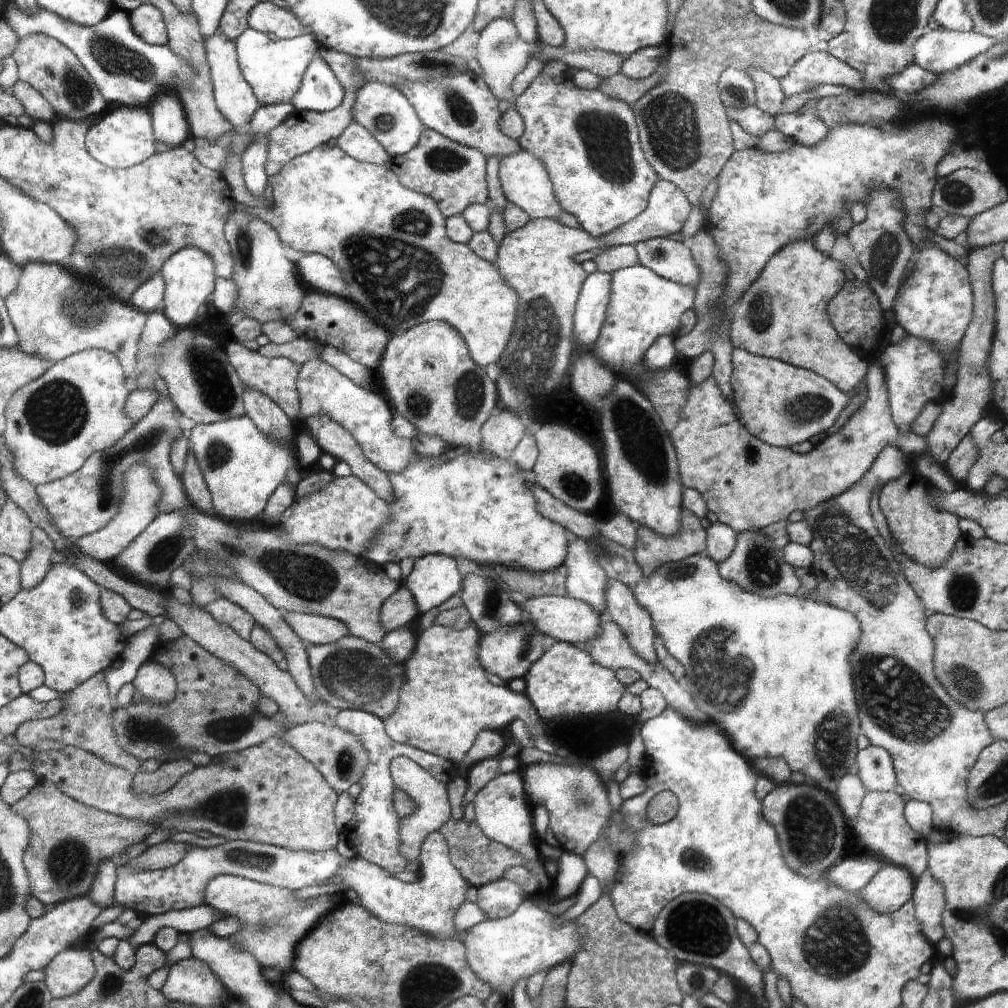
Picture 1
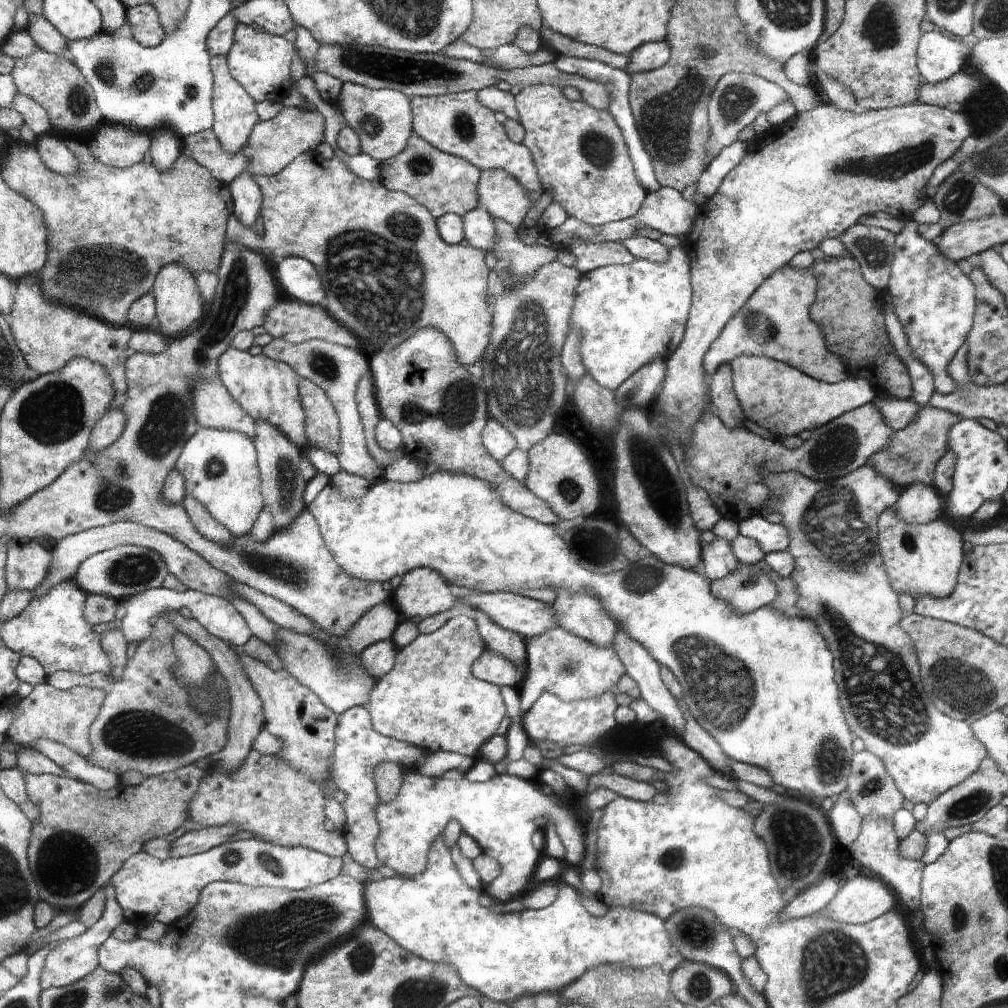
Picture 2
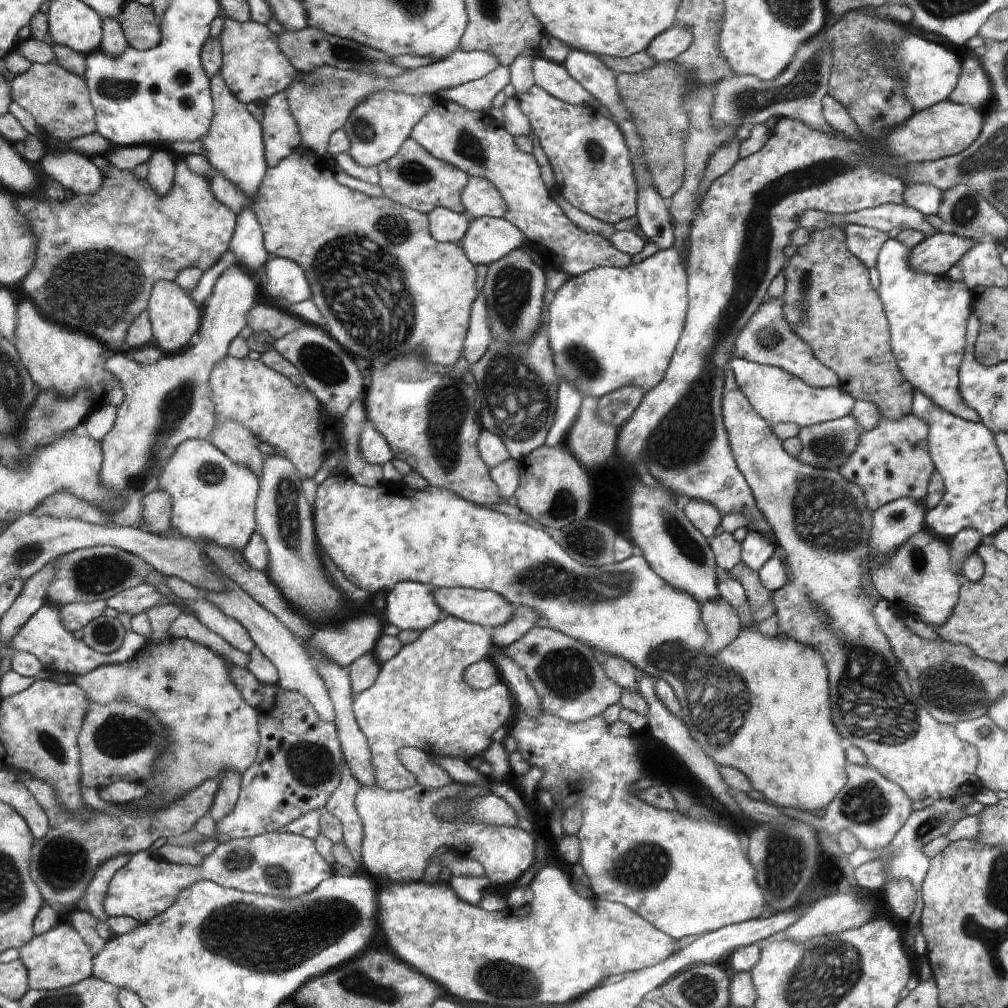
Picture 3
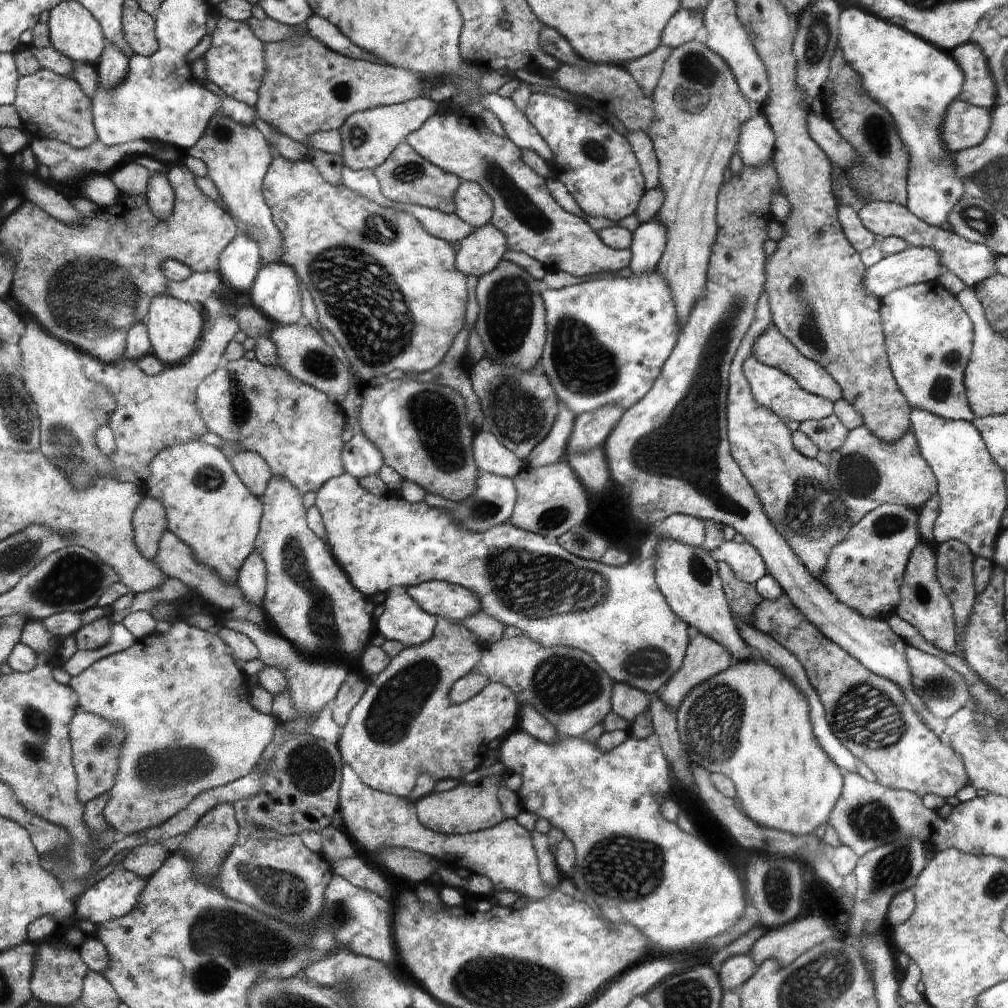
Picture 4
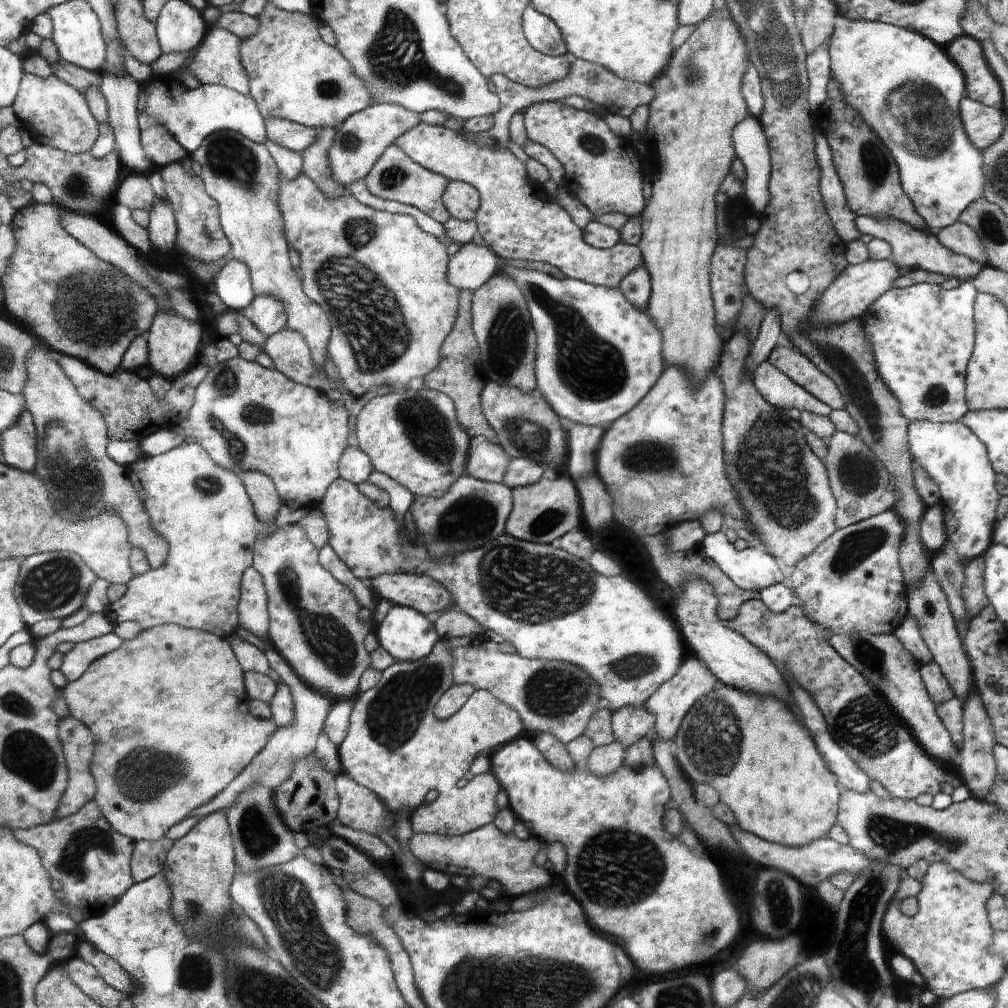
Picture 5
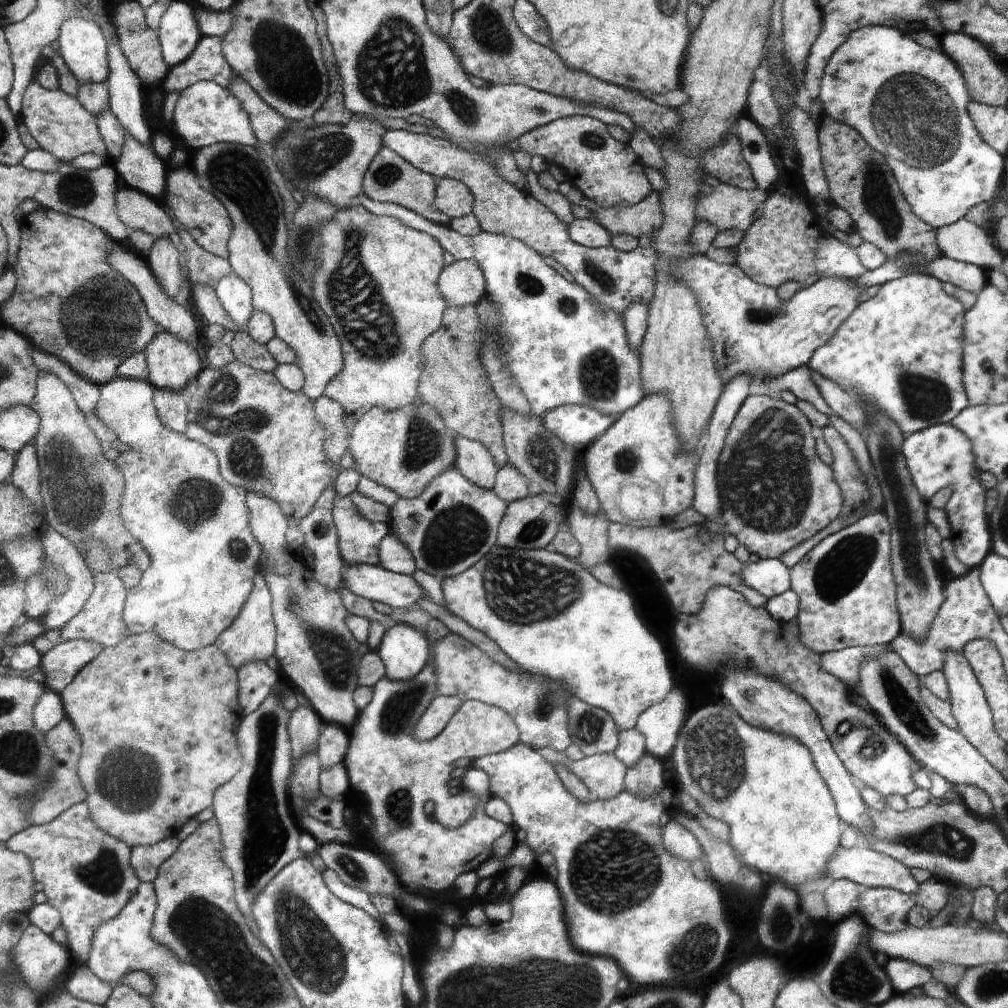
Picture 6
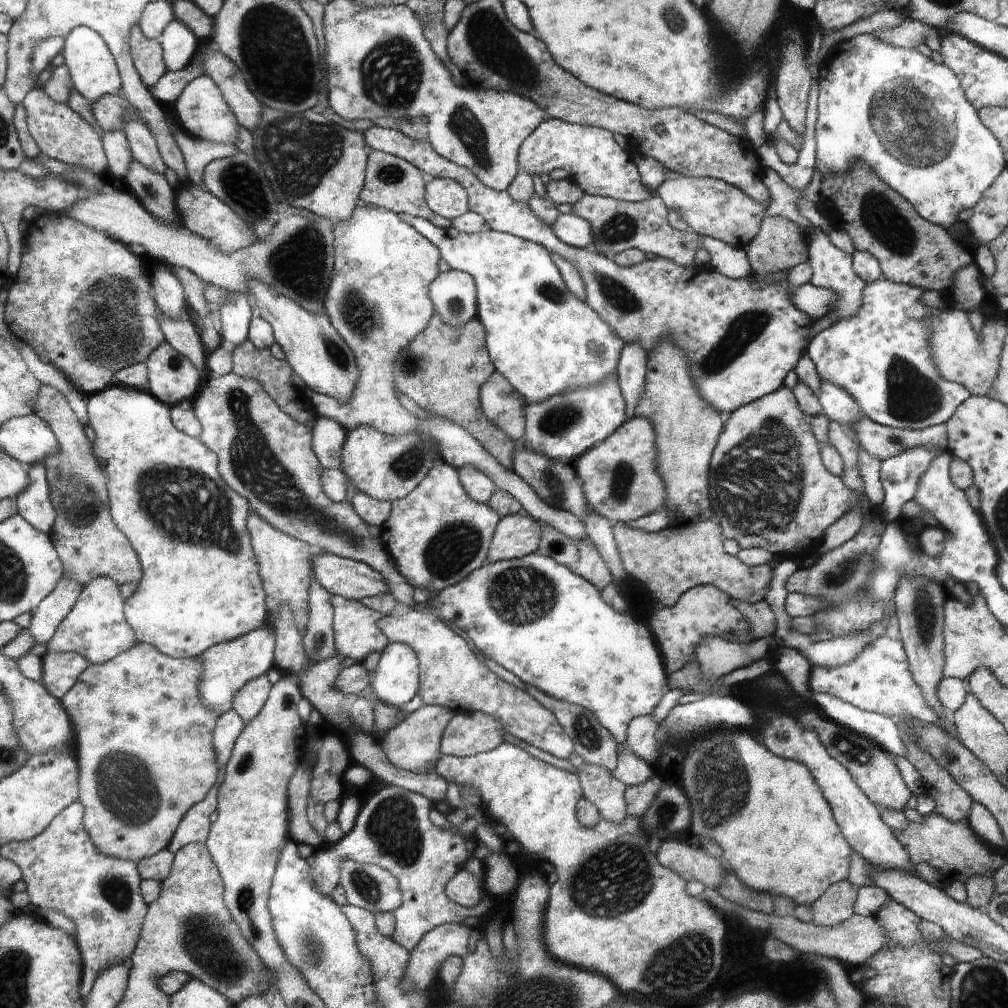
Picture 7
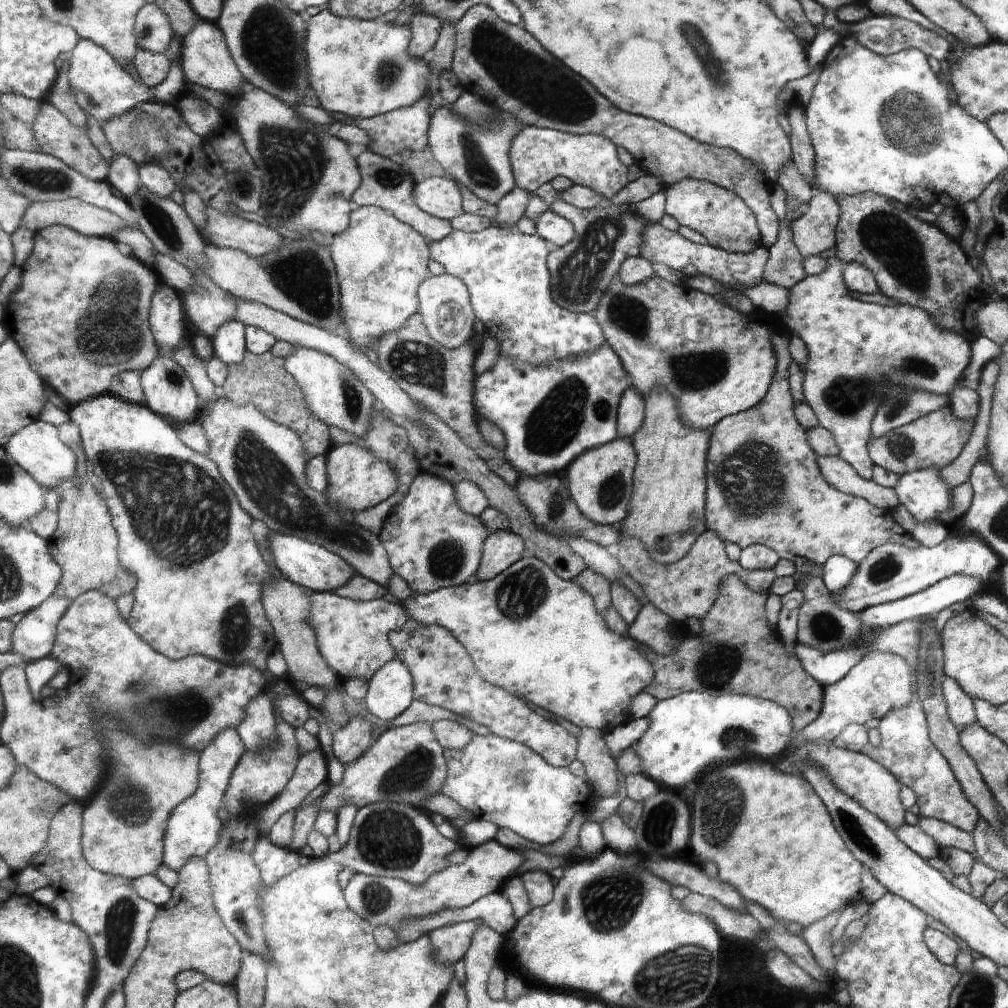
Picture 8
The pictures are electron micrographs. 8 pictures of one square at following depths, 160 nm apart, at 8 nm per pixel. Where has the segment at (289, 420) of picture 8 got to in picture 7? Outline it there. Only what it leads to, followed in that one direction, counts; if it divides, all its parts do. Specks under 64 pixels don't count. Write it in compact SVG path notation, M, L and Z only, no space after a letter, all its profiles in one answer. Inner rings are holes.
M248 339L242 342L242 344L238 344L238 346L230 349L233 354L233 372L236 376L246 376L252 378L252 380L258 380L266 392L270 394L272 400L276 402L276 405L284 413L287 413L292 420L302 422L302 424L308 424L312 427L316 426L318 410L312 405L308 391L297 388L290 382L294 370L288 365L286 360L279 360L276 357L272 357L269 349L258 349Z

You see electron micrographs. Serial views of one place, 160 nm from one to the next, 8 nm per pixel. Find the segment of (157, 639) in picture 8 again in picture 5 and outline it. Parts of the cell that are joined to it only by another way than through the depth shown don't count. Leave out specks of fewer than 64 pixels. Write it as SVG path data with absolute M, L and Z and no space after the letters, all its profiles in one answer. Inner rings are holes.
M192 442L161 455L139 456L126 470L146 505L153 527L168 541L169 553L160 568L150 568L136 575L126 585L127 592L123 598L109 604L106 616L114 626L126 621L137 622L141 630L175 624L223 638L235 635L243 575L255 562L254 546L263 530L263 522L256 516L246 486L235 472L216 464L207 449Z

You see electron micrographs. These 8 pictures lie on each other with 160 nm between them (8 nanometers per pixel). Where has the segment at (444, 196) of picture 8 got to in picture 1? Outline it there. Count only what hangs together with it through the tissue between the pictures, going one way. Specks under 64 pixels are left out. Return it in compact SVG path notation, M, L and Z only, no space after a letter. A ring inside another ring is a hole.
M521 148L514 155L502 157L498 170L504 196L508 201L520 206L531 219L557 219L562 212L565 212L555 195L550 173L533 152Z

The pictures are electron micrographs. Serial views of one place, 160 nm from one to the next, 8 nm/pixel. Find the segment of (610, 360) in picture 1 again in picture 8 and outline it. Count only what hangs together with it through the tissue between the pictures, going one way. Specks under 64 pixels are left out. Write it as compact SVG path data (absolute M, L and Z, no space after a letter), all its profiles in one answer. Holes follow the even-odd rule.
M496 224L475 233L452 229L446 238L432 241L431 244L432 258L444 266L446 273L459 278L471 289L471 304L476 316L483 328L499 342L499 354L536 366L548 361L568 359L570 356L591 355L606 343L606 335L594 313L572 312L552 300L548 253L543 238L518 233L514 228L503 229Z

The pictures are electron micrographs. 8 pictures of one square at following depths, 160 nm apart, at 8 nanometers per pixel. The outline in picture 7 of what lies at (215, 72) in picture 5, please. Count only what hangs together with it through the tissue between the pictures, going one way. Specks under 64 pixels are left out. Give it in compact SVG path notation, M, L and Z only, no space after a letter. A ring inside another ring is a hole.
M194 57L184 70L168 71L167 75L150 90L151 96L161 105L167 105L179 99L184 88L201 75L204 75L204 70L200 66L200 60Z

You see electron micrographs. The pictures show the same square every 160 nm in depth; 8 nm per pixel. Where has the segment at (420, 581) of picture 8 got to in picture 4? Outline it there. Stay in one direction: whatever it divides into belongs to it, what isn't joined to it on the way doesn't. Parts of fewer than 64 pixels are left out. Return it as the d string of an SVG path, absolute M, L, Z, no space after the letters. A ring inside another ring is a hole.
M481 473L475 494L459 502L455 512L448 511L461 527L469 531L488 531L509 522L518 504L513 478Z

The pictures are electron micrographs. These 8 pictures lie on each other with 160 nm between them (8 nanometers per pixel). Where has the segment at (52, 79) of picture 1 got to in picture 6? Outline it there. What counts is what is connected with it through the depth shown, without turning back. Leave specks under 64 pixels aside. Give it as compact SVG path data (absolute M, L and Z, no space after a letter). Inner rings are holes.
M36 80L28 87L23 105L23 117L31 133L42 148L58 160L69 163L86 153L107 156L107 145L99 132L98 117L88 112L77 97L70 96L61 86L56 90L47 89Z

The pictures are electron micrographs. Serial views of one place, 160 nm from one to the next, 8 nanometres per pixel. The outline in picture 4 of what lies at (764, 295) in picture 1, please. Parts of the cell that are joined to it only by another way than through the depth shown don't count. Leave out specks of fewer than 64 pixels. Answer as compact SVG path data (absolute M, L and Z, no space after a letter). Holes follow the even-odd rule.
M771 322L771 326L767 328L767 331L755 340L754 350L751 354L756 357L756 360L759 360L765 365L779 368L782 372L787 373L788 376L799 381L799 384L813 395L827 398L833 404L842 398L842 386L835 380L835 377L823 365L819 365L816 361L804 357L803 353L780 332L780 329L774 322Z

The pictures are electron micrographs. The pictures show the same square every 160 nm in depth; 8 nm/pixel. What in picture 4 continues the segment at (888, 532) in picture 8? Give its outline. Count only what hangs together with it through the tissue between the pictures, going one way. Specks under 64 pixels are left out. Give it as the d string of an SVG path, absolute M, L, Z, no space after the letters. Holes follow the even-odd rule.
M762 295L755 310L755 320L750 326L747 334L743 336L738 353L732 359L730 368L730 390L727 392L727 437L731 443L731 455L739 463L743 475L750 481L752 488L759 495L764 512L771 519L778 531L791 545L796 556L799 557L807 570L816 577L823 573L827 567L828 555L851 530L854 524L851 517L847 515L847 507L843 504L842 498L831 484L828 469L817 459L809 459L792 446L793 434L786 428L786 424L780 420L770 409L758 404L751 392L751 385L743 372L743 364L752 355L755 340L764 334L771 326L771 305L769 296Z

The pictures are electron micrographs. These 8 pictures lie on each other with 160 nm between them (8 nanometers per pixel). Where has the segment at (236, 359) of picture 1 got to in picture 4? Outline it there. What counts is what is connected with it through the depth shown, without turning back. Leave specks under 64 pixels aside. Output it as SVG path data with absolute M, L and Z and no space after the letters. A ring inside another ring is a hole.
M245 357L235 361L223 362L220 368L217 368L199 384L195 403L199 409L200 416L203 417L203 421L207 424L207 429L210 433L216 434L216 436L219 436L223 440L222 447L229 450L228 454L233 455L238 451L252 451L258 453L268 463L273 476L280 475L281 477L287 478L296 488L299 488L299 491L303 494L310 491L316 492L320 487L324 486L326 482L346 473L342 459L343 447L346 444L342 438L345 422L344 416L340 410L340 405L336 404L336 402L332 402L326 393L323 393L317 388L312 388L310 385L305 385L303 381L293 377L291 373L285 371L282 367L263 365L257 359L251 361Z

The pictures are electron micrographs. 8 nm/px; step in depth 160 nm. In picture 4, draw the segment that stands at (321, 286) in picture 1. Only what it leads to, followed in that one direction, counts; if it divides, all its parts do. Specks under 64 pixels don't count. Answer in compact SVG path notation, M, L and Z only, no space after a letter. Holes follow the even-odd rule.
M282 260L262 266L248 294L254 306L276 325L304 322L298 275Z

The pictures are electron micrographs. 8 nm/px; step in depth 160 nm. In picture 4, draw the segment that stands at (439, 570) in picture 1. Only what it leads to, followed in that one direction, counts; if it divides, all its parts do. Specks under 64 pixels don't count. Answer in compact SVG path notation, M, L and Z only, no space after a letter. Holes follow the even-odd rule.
M407 592L404 594L390 594L384 601L385 609L377 619L378 633L386 639L398 641L405 646L426 643L438 626L438 617L426 612Z

